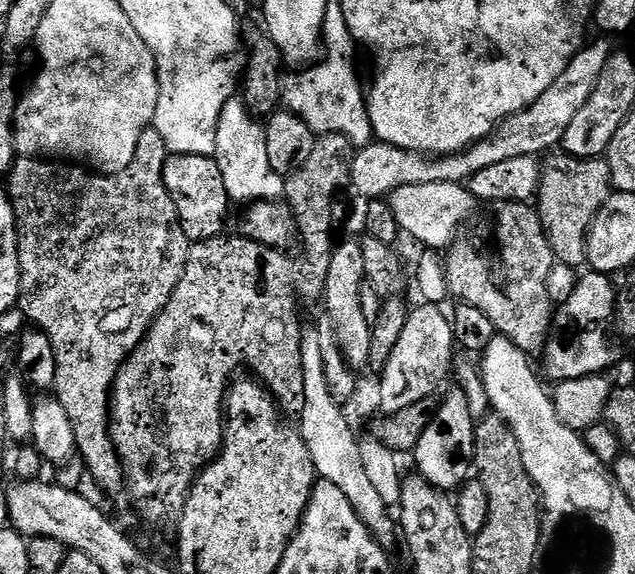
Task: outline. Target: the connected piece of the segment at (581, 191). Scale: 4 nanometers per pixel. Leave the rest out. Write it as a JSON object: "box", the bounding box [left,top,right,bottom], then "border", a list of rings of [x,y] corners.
{"box":[536,154,614,268],"border":[[[567,154],[547,161],[536,195],[536,209],[550,235],[555,259],[580,268],[586,262],[586,237],[591,224],[614,192],[611,166],[604,158],[574,158]]]}

